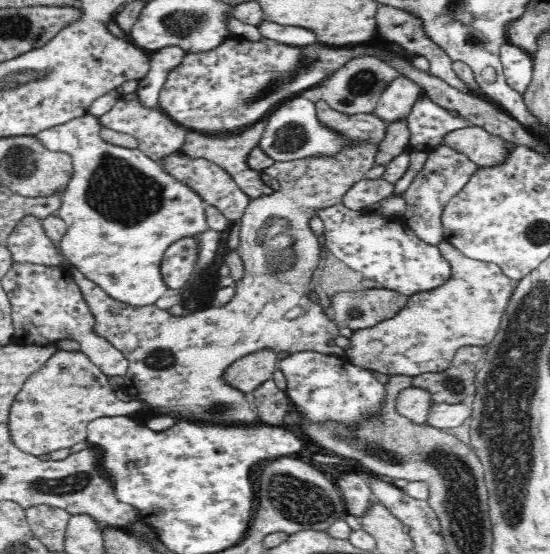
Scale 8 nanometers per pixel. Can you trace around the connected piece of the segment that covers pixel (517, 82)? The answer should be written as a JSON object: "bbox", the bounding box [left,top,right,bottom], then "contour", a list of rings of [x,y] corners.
{"bbox":[500,43,532,94],"contour":[[[507,43],[502,45],[500,62],[507,85],[523,94],[532,82],[532,55],[519,46]]]}

